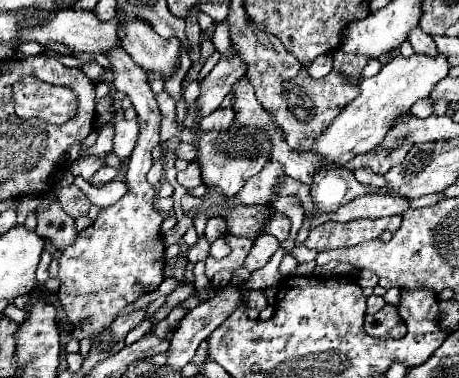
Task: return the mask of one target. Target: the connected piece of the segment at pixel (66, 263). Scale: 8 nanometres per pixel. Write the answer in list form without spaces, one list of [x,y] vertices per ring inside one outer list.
[[[121,47],[109,55],[109,63],[115,75],[115,87],[131,99],[133,109],[137,111],[139,139],[127,161],[127,195],[123,195],[115,205],[103,209],[93,225],[83,229],[75,243],[71,243],[59,257],[59,301],[73,325],[83,323],[83,338],[97,336],[117,317],[117,313],[140,296],[156,290],[164,280],[163,217],[153,205],[155,189],[147,183],[147,171],[153,165],[151,149],[159,143],[161,111],[149,89],[147,75],[143,75],[143,69],[139,69]]]

